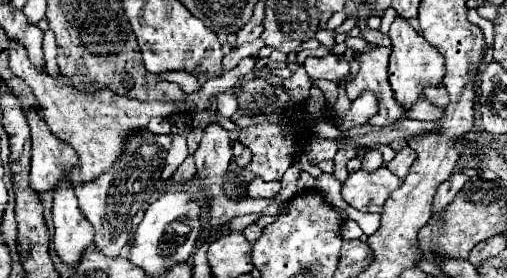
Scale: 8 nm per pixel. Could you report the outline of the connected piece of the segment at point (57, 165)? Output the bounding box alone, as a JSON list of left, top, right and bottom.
[26,107,78,193]

